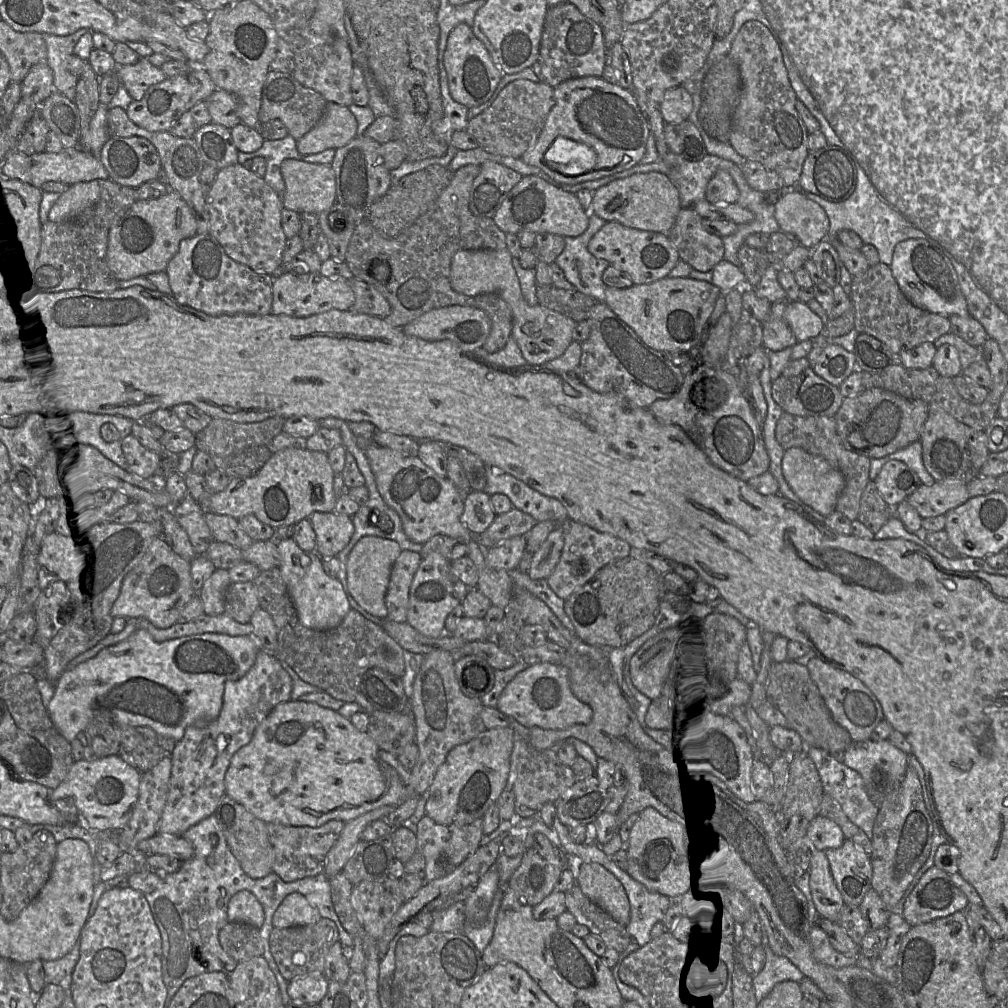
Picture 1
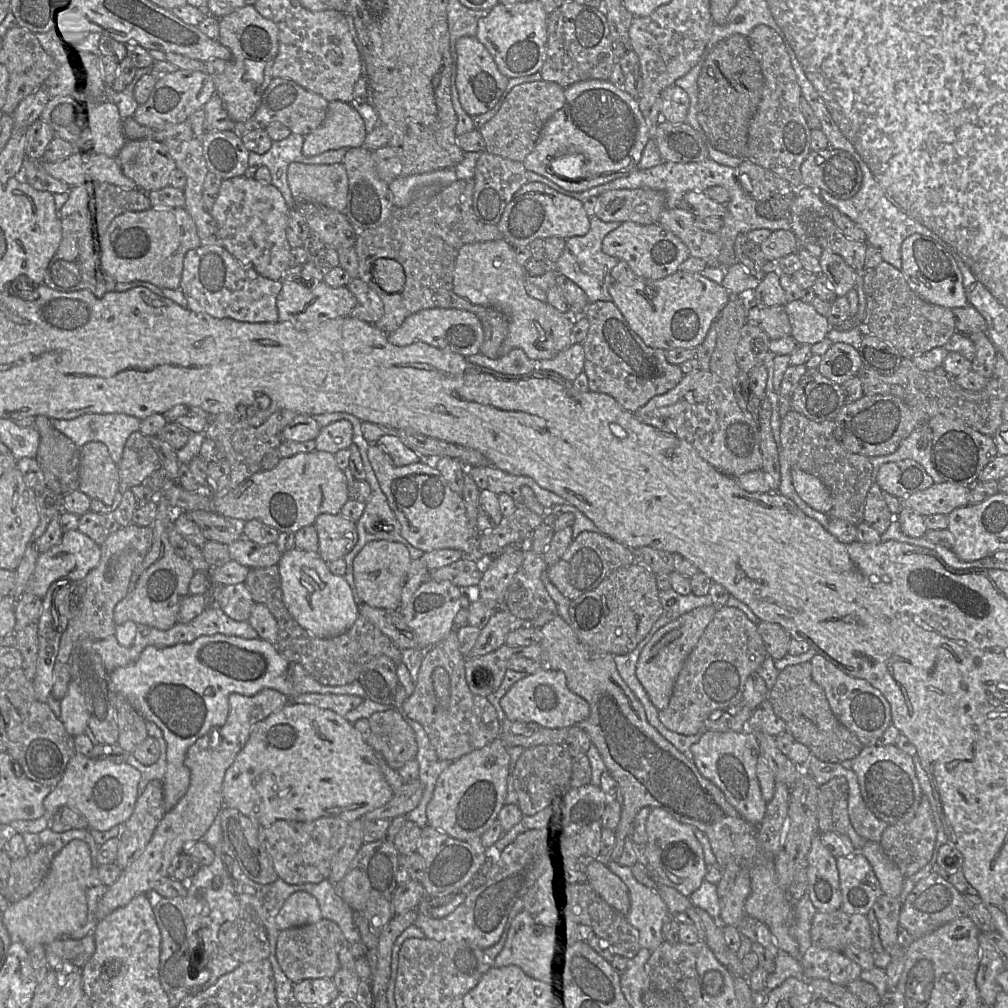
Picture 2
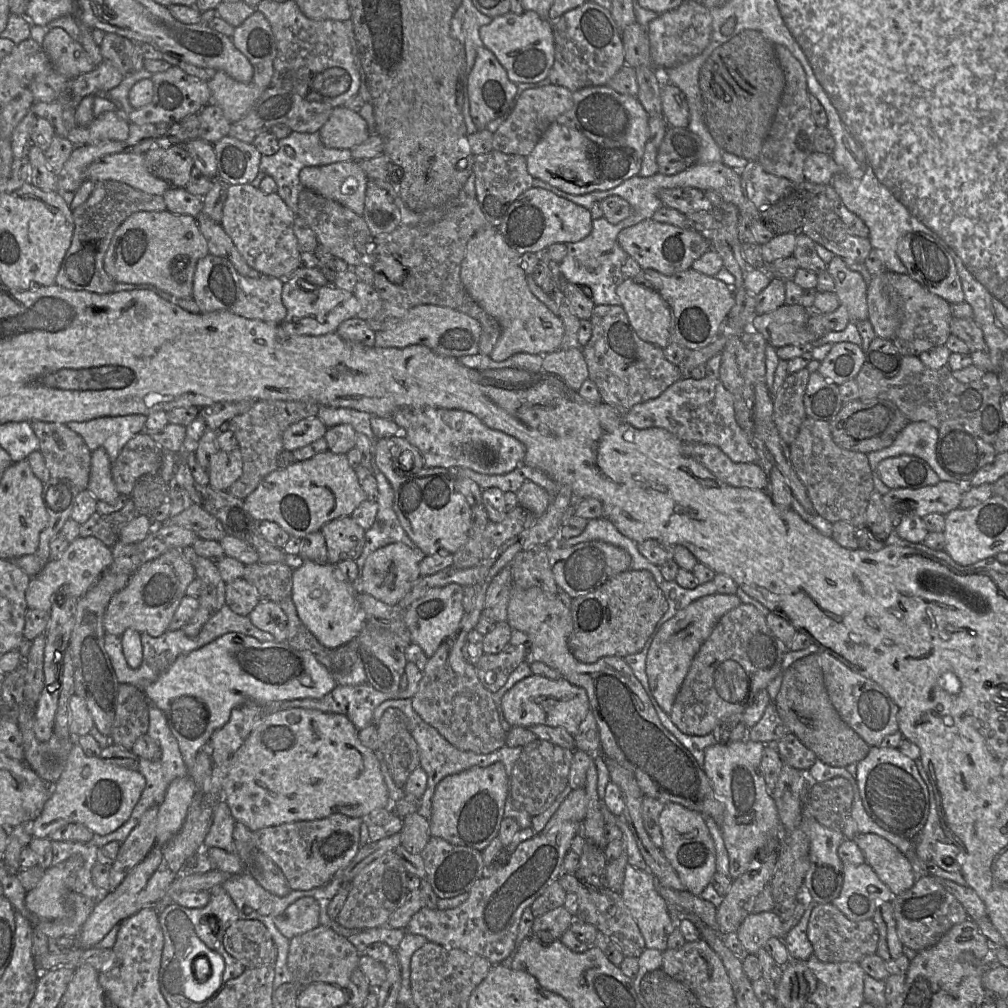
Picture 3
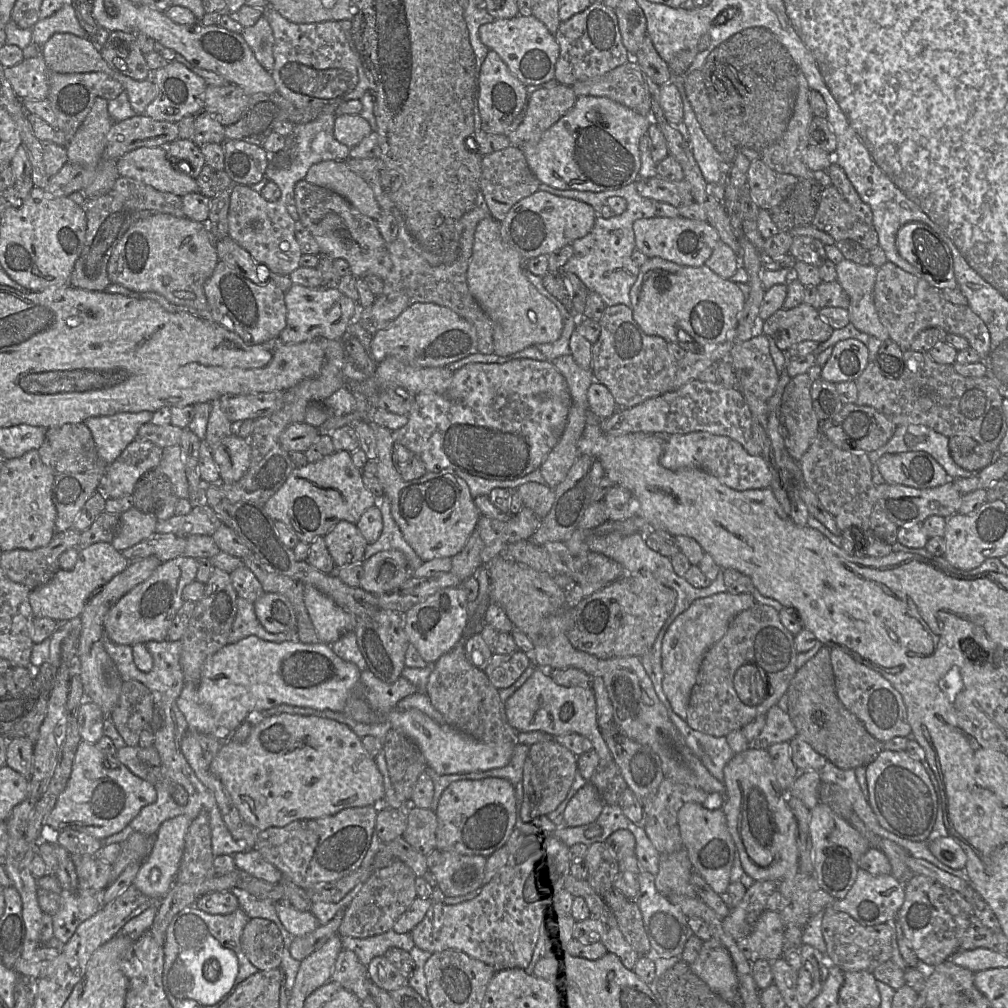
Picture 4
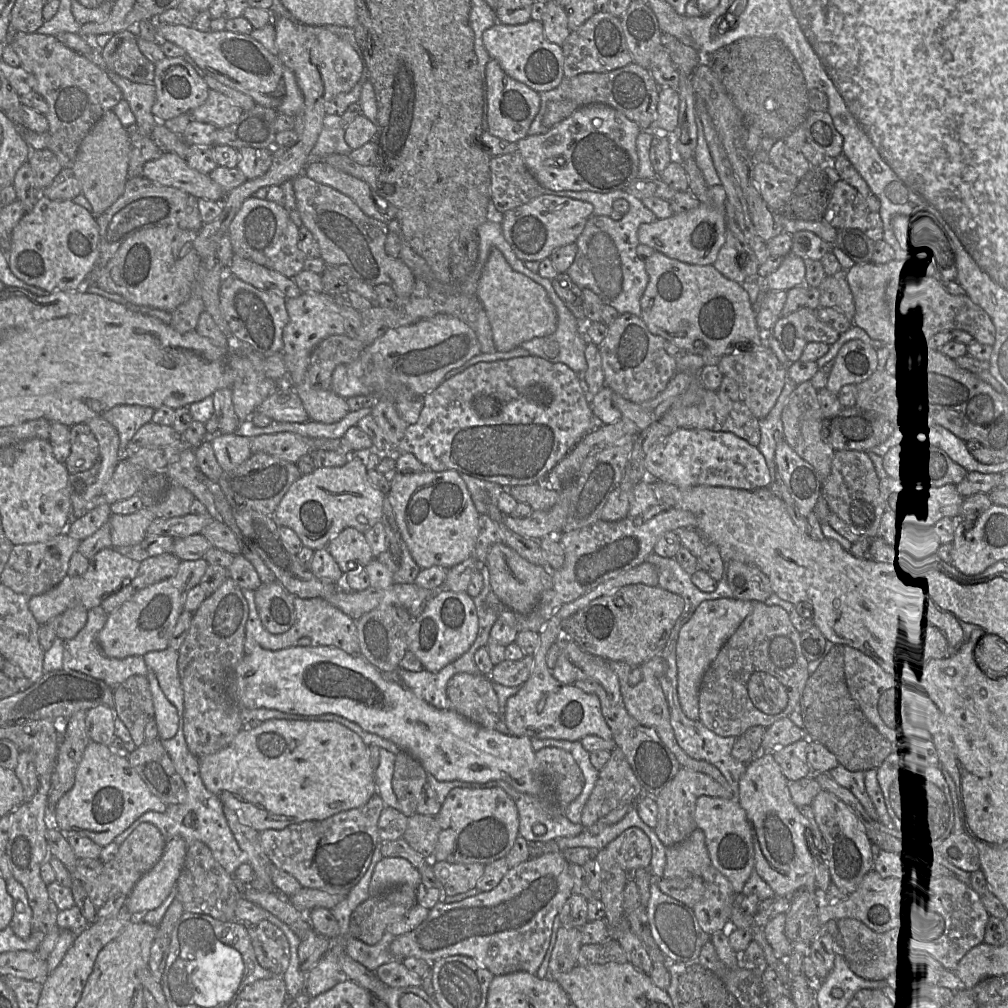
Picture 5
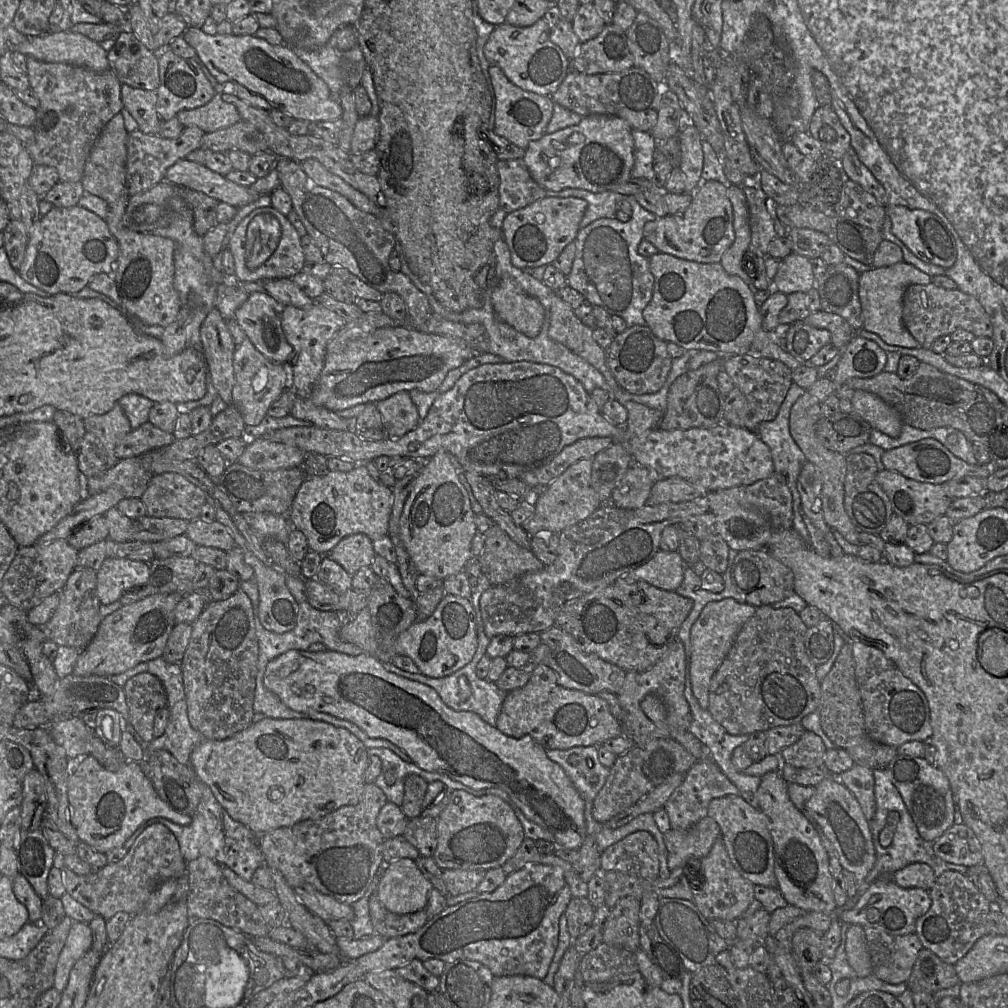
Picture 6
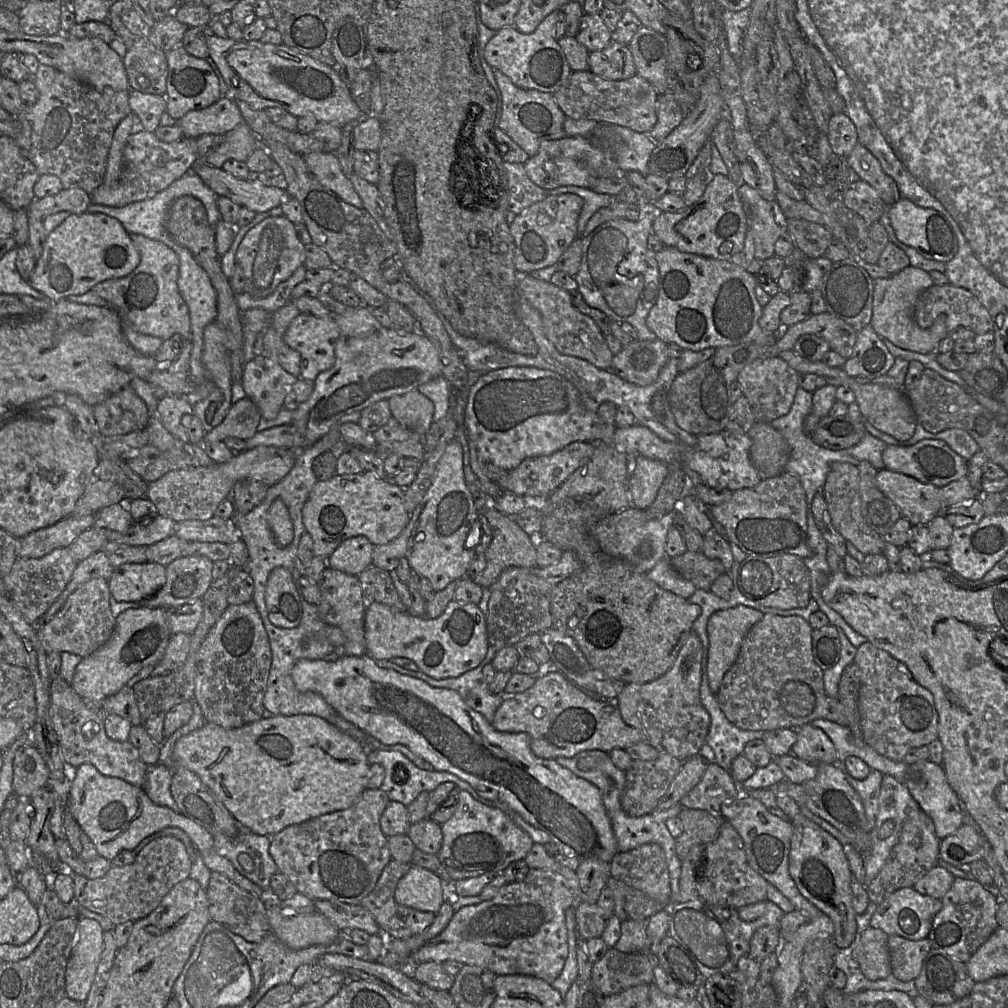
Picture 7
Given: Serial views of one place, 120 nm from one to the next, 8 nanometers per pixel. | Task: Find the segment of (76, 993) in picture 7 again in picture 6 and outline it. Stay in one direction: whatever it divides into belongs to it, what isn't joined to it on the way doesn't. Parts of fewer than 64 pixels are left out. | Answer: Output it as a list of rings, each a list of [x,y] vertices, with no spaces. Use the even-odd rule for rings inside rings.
[[[74,922],[57,961],[54,979],[55,989],[61,992],[65,989],[71,969],[92,948],[92,944],[93,935],[89,924]]]

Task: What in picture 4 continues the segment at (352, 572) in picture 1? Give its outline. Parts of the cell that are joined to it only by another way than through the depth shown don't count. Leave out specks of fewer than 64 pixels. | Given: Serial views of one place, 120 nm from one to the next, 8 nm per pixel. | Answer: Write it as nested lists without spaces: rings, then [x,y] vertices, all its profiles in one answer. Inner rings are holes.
[[[399,550],[380,551],[363,562],[363,576],[360,580],[360,588],[380,595],[399,588],[404,582],[412,577],[412,570],[404,553]]]

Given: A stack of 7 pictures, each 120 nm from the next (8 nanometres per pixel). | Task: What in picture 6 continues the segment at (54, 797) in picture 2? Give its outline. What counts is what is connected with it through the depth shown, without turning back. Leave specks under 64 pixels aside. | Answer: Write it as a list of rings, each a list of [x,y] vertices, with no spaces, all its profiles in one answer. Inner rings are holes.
[[[93,756],[74,763],[68,778],[69,818],[80,841],[106,854],[125,842],[145,822],[161,817],[181,826],[192,823],[192,816],[174,811],[157,794],[140,764],[125,760],[115,771],[105,769]]]

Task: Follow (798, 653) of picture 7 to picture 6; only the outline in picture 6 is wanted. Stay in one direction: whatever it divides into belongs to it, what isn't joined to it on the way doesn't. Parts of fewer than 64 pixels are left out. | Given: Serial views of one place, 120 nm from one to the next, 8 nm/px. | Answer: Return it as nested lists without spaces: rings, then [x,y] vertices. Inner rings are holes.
[[[771,605],[756,608],[755,614],[744,624],[720,667],[712,676],[707,710],[731,735],[749,735],[753,732],[800,724],[808,714],[817,711],[821,685],[816,666],[805,649],[805,633],[808,627],[792,608],[774,609]]]

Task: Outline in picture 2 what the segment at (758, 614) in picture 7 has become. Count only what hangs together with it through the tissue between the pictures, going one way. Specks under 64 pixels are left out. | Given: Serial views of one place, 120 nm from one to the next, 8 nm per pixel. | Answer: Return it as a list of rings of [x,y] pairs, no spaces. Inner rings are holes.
[[[712,604],[698,607],[681,615],[678,619],[660,628],[640,653],[636,665],[636,676],[659,711],[667,708],[683,664],[697,645],[718,608],[721,607]]]

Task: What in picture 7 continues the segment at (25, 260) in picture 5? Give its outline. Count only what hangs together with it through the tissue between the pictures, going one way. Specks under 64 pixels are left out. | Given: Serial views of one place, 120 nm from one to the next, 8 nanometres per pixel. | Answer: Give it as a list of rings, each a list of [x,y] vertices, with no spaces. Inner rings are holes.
[[[71,213],[44,240],[42,254],[36,260],[28,283],[50,300],[57,301],[70,295],[84,294],[104,280],[127,276],[139,265],[140,259],[130,234],[119,220],[103,213]]]

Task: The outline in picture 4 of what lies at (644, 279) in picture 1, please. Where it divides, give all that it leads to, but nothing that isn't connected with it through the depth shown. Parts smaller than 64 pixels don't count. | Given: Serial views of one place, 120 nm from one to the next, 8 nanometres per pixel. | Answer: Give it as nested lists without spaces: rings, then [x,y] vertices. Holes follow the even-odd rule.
[[[677,216],[638,219],[633,223],[635,247],[648,258],[659,257],[681,266],[705,265],[714,248],[721,241],[717,230],[707,221],[697,221]]]

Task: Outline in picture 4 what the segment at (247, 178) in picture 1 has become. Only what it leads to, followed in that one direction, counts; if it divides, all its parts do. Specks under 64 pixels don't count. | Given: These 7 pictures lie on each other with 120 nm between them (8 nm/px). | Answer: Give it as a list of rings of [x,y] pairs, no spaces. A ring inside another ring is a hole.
[[[233,184],[230,188],[228,226],[229,237],[271,272],[289,276],[300,267],[303,254],[295,237],[295,221],[279,201],[267,201],[250,186]]]

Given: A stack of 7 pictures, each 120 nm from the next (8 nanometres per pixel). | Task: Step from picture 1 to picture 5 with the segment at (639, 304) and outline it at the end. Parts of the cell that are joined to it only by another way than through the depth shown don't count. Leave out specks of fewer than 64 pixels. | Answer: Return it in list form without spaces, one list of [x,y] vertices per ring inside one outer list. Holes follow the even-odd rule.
[[[660,252],[644,261],[649,281],[640,300],[641,318],[652,334],[663,337],[686,352],[702,356],[706,364],[716,364],[721,357],[732,352],[767,346],[767,334],[758,327],[753,304],[741,284],[723,276],[713,265],[687,264]]]

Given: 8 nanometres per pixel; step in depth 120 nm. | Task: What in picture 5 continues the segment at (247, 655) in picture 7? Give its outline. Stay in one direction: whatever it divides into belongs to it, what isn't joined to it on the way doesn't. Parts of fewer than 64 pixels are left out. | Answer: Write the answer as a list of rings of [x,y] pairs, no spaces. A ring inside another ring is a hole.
[[[227,578],[193,613],[187,636],[178,650],[178,673],[184,691],[183,732],[189,751],[197,758],[225,748],[243,729],[240,718],[241,707],[237,703],[235,671],[245,655],[247,618],[248,605],[241,593],[241,588],[231,578]]]

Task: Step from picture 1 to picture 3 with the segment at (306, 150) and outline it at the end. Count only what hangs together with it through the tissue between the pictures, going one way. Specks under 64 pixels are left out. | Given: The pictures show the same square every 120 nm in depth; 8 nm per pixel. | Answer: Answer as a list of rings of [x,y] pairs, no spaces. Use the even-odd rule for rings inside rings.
[[[339,106],[319,130],[322,144],[328,148],[352,149],[369,137],[366,121],[359,113]]]

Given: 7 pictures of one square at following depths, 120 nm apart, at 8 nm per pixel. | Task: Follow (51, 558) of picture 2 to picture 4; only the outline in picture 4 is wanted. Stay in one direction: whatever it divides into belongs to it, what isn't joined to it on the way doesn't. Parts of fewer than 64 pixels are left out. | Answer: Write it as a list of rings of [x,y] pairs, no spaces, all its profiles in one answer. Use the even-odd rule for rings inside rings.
[[[98,542],[79,549],[77,562],[72,570],[59,569],[46,584],[32,590],[29,602],[35,617],[48,617],[64,623],[79,617],[90,598],[115,575],[124,571],[130,561],[111,543]]]

